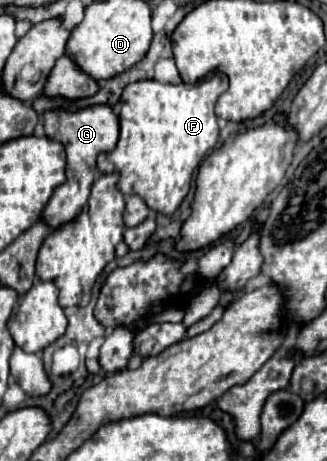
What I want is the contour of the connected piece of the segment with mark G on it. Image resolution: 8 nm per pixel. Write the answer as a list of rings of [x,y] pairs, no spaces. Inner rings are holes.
[[[97,105],[97,107],[87,107],[77,113],[65,113],[65,111],[47,111],[43,115],[43,125],[45,125],[45,135],[53,141],[63,143],[65,153],[67,153],[67,183],[55,189],[51,195],[47,207],[41,213],[41,221],[49,229],[59,229],[65,223],[71,223],[77,219],[81,209],[85,207],[91,185],[95,181],[95,159],[99,153],[113,151],[117,145],[119,137],[119,119],[115,117],[113,109],[107,105]]]

